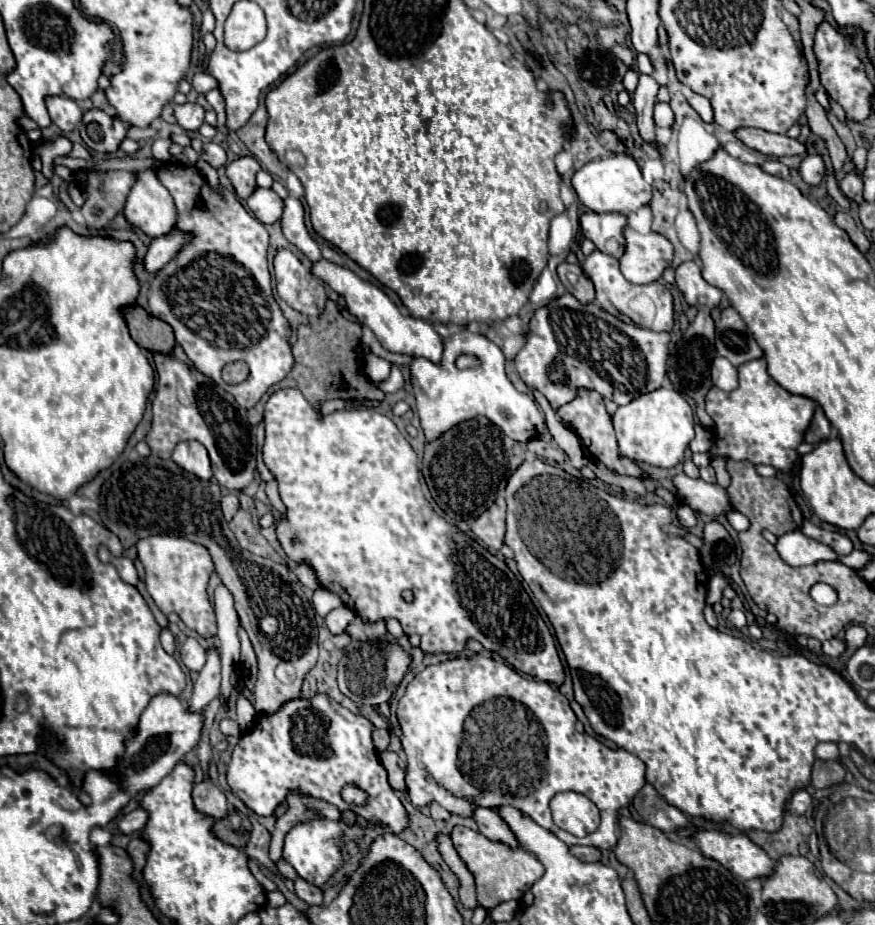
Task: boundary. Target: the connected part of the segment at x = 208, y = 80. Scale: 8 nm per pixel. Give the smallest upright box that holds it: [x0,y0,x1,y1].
[191,73,217,93]

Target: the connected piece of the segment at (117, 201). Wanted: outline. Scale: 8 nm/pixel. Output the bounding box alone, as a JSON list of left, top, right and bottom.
[79,171,135,231]

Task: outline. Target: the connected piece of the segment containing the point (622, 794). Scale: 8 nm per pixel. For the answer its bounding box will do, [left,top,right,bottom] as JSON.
[397,655,645,851]

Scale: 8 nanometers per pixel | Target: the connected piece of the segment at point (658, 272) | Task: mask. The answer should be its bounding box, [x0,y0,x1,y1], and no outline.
[619,225,673,285]

